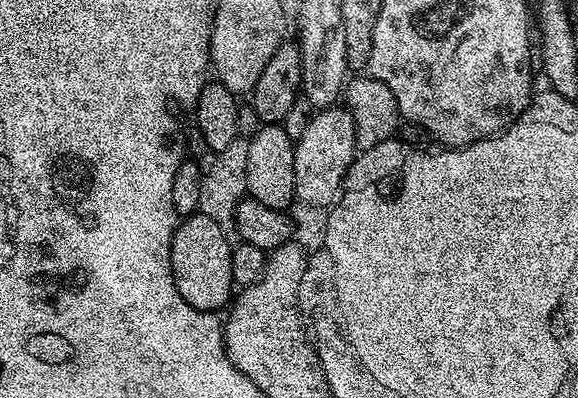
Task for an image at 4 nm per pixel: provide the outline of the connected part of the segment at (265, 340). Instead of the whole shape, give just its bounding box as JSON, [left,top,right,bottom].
[223,242,326,381]

